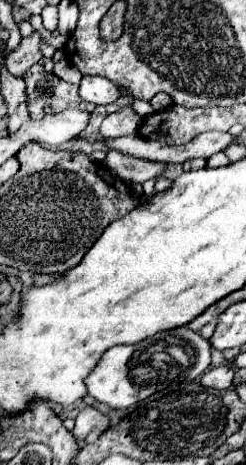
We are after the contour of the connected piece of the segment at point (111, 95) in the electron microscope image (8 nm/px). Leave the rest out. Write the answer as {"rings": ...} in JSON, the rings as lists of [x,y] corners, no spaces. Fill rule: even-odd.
{"rings":[[[83,77],[79,85],[79,95],[83,101],[95,105],[109,105],[115,103],[119,97],[123,97],[121,87],[105,77]]]}

